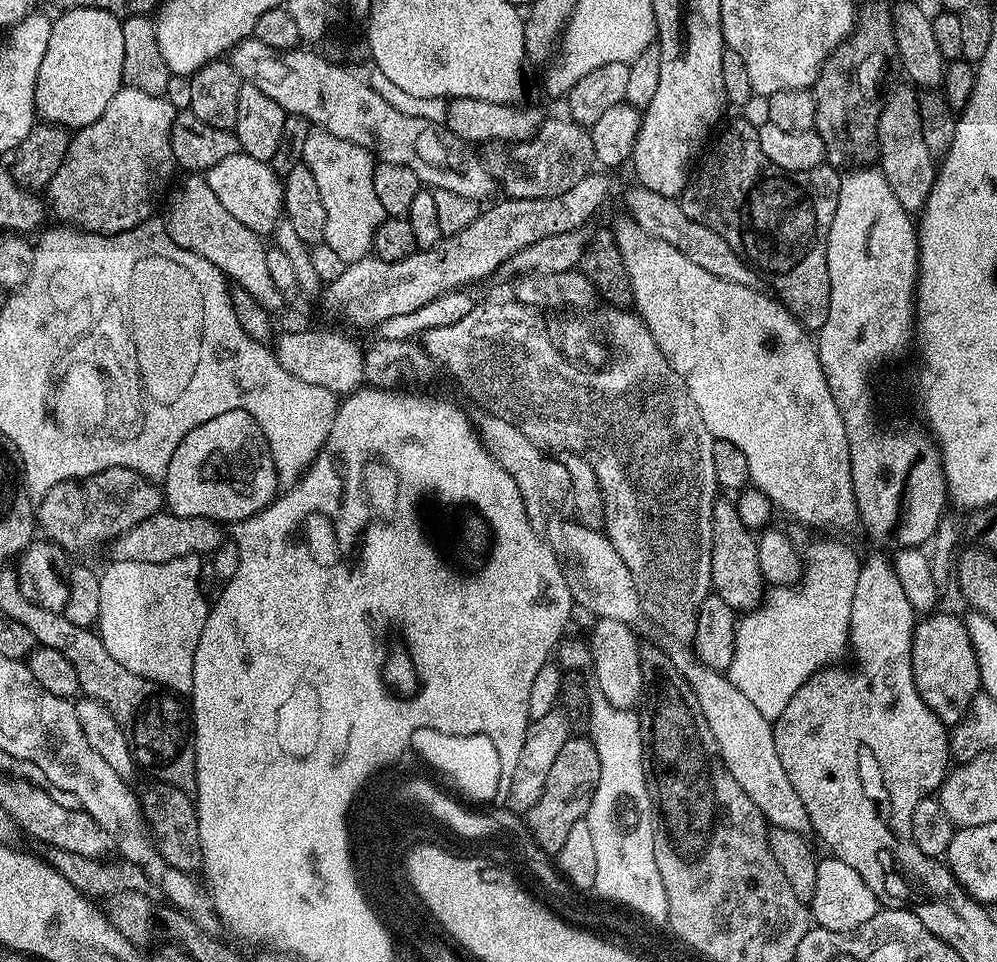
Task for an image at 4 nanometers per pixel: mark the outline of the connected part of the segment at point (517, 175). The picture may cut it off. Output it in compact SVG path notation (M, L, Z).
M571 118L563 119L545 119L544 123L540 125L539 132L530 140L493 142L483 149L483 159L505 197L517 200L518 198L550 198L551 196L557 196L562 194L562 190L570 190L570 186L577 184L589 171L588 163L591 165L594 160L591 135L586 131L585 125L578 124Z

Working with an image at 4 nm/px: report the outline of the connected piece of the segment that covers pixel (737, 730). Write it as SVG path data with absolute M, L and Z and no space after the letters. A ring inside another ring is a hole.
M684 646L671 649L670 655L674 666L686 678L686 682L694 690L698 698L698 706L702 706L702 714L706 714L706 722L710 722L710 734L714 734L714 742L718 742L718 750L722 754L722 762L730 774L734 774L734 782L742 786L742 791L754 806L763 814L772 828L794 830L807 833L812 827L810 814L798 798L798 790L790 778L786 778L786 769L778 758L778 749L774 746L772 733L773 721L767 720L762 710L723 671L707 668L705 664L694 659L693 653Z

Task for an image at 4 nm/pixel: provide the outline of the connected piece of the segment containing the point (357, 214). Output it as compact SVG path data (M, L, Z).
M312 130L304 143L302 160L314 174L318 194L322 194L322 206L326 206L323 243L335 250L344 264L358 262L372 252L378 226L386 218L374 190L376 164L372 153L329 132Z

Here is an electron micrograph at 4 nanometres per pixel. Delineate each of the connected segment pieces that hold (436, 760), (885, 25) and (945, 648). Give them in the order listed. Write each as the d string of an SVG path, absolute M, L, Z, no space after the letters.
M419 727L411 735L411 749L432 768L454 781L455 786L476 802L489 803L498 782L498 758L485 735L454 735L432 727Z
M876 4L861 7L856 13L852 33L828 55L811 89L816 99L814 130L824 143L827 163L868 166L877 159L876 139L884 79L888 76L888 67L896 59L891 7L879 8Z
M935 611L917 623L912 635L912 669L914 686L922 702L926 702L926 706L948 726L955 726L964 719L970 702L981 691L978 658L970 634L964 620L948 612Z

